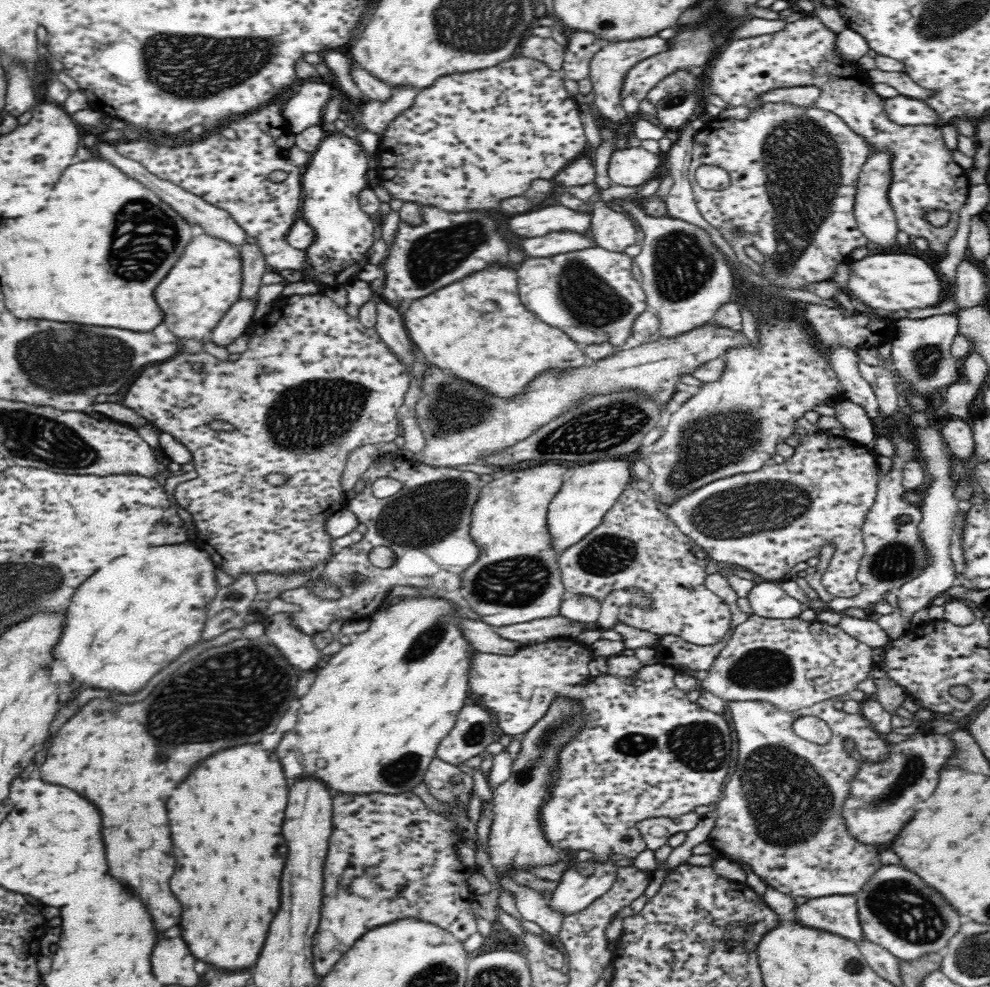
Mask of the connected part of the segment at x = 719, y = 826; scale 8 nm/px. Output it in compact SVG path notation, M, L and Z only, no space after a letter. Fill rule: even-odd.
M826 699L812 706L799 708L793 711L782 710L774 703L766 700L729 700L727 706L730 708L730 716L732 716L732 722L734 722L733 729L736 730L739 740L739 756L736 762L736 770L730 781L726 784L726 790L722 793L720 798L712 806L716 820L714 820L714 831L708 836L708 842L714 852L714 855L722 856L722 858L728 859L732 864L737 864L740 868L744 869L746 866L750 868L754 875L760 877L760 879L768 886L778 889L780 892L795 896L805 896L806 898L813 899L819 896L841 895L841 894L856 894L858 890L862 888L872 879L872 876L881 867L880 862L880 848L873 846L872 844L865 844L862 840L856 838L856 836L848 830L847 818L844 817L844 804L852 792L852 780L856 778L856 774L860 772L862 768L862 762L886 762L888 760L888 754L890 754L890 744L887 742L885 736L879 733L876 729L871 727L871 724L864 718L861 712L850 714L843 709L838 709L834 705L836 699ZM804 716L817 716L821 718L831 730L830 742L825 745L816 744L810 742L796 734L793 729L793 724L798 718ZM843 738L854 738L857 742L860 760L848 755L842 747Z

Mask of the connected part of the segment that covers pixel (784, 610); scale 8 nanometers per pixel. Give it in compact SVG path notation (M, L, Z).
M775 581L756 582L747 597L754 613L768 618L799 617L805 608Z

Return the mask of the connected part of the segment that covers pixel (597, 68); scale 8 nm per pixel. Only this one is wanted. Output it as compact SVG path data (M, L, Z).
M656 34L640 38L636 37L632 40L610 41L592 58L589 77L592 79L592 88L596 93L594 102L596 103L595 106L598 107L599 114L614 122L617 132L616 137L618 137L618 144L614 146L614 149L626 147L627 138L633 136L631 132L632 117L629 112L624 109L624 105L622 105L622 86L624 86L624 80L626 80L628 70L637 62L651 57L653 54L665 51L668 45L666 39L664 40Z

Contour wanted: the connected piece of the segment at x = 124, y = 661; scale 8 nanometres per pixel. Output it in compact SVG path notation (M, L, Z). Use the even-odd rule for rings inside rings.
M197 541L150 546L144 554L120 556L85 580L72 596L68 626L56 656L62 658L72 674L86 684L134 692L142 688L160 668L174 660L188 644L200 638L208 606L218 594L218 570L210 553Z

